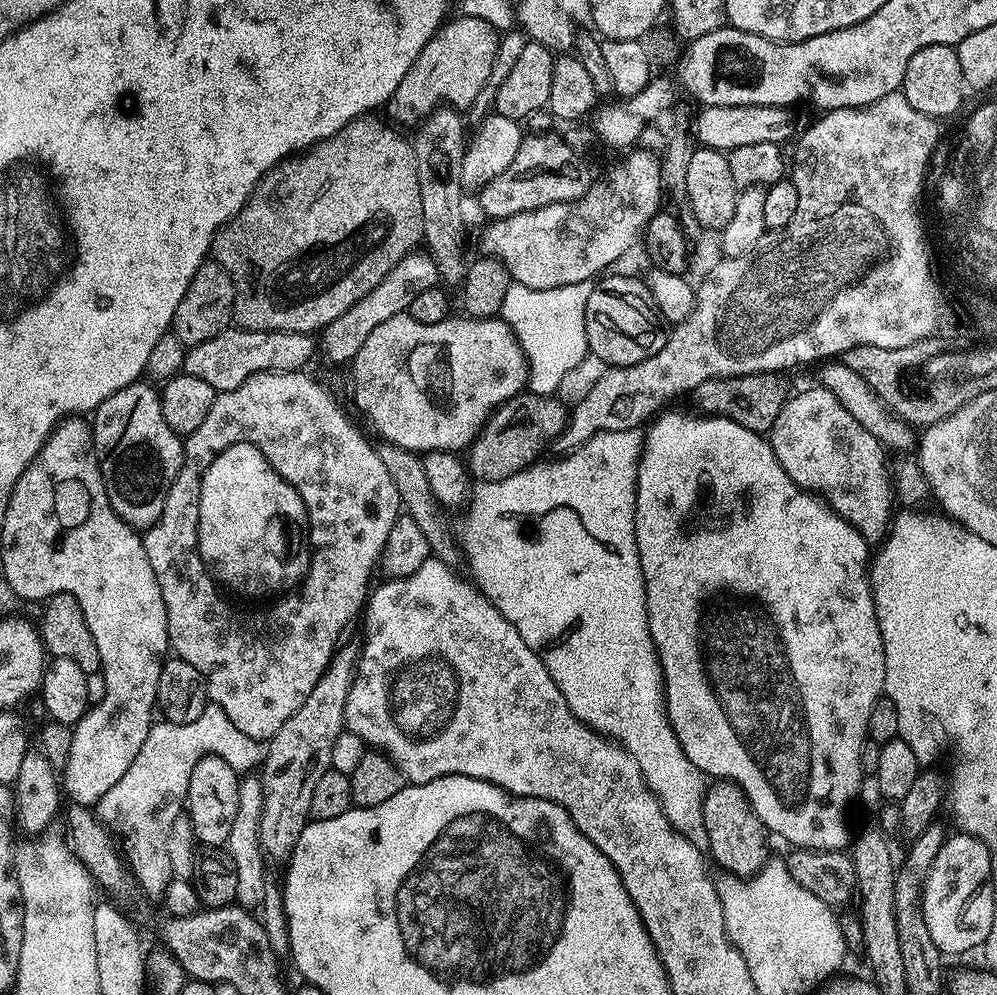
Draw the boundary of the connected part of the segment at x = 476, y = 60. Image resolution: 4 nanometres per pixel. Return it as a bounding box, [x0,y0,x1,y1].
[394,15,501,114]

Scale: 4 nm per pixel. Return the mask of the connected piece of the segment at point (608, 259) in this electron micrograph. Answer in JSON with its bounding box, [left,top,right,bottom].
[484,150,662,290]

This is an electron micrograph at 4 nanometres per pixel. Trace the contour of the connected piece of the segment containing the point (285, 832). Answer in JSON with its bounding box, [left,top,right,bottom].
[258,643,358,865]

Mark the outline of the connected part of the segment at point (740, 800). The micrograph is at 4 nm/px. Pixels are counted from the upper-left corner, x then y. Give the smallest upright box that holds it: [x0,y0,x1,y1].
[704,778,770,876]

